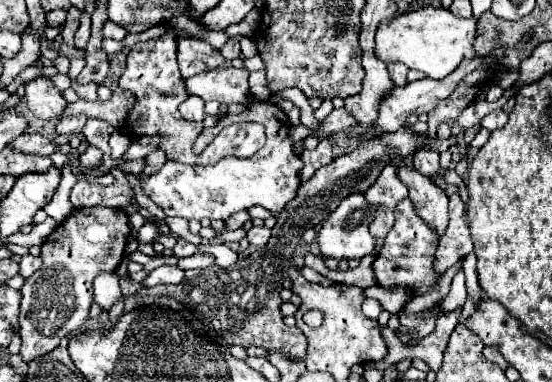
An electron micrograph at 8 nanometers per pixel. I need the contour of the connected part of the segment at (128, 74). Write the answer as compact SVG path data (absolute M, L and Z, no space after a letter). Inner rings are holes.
M170 24L166 26L166 34L154 40L138 42L130 48L126 70L118 80L118 86L122 90L128 90L136 102L132 110L126 116L124 126L120 126L120 132L124 132L130 140L142 138L142 136L158 136L160 144L158 148L166 152L166 158L172 161L179 161L189 165L214 165L218 162L216 158L202 158L195 155L192 150L196 136L202 132L202 122L189 122L184 120L178 112L178 104L188 98L188 92L184 88L178 62L176 62L176 38L174 28ZM214 160L214 162L212 162Z

